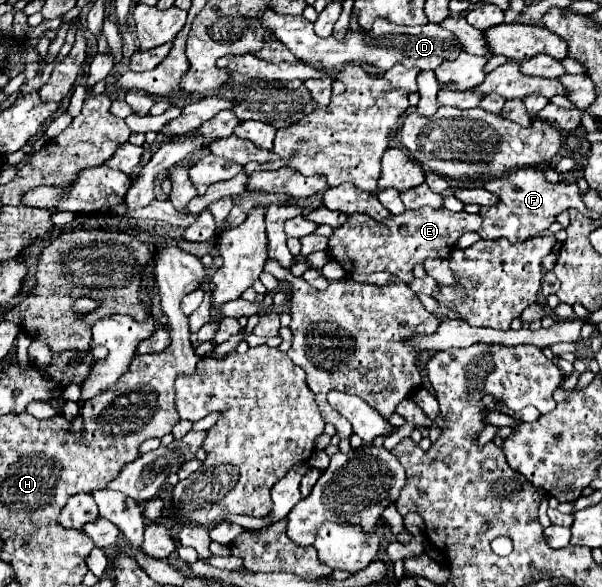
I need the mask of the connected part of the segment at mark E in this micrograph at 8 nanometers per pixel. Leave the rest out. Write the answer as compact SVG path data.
M430 206L404 210L400 216L390 216L382 222L376 222L368 214L352 214L340 228L334 230L328 252L348 274L390 272L402 282L410 282L414 278L412 268L416 264L422 264L424 258L448 258L458 238L466 232L476 232L480 224L480 214L454 214L444 208L434 210Z

